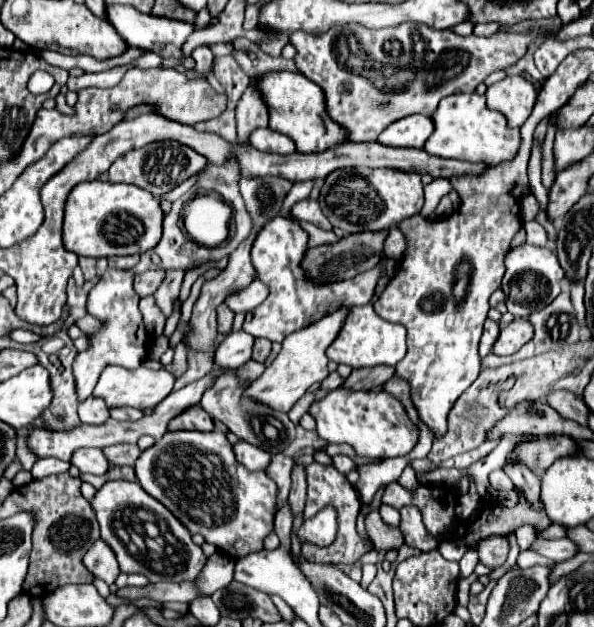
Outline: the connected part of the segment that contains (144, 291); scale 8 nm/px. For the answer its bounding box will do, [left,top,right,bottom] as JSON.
[134,268,164,296]

